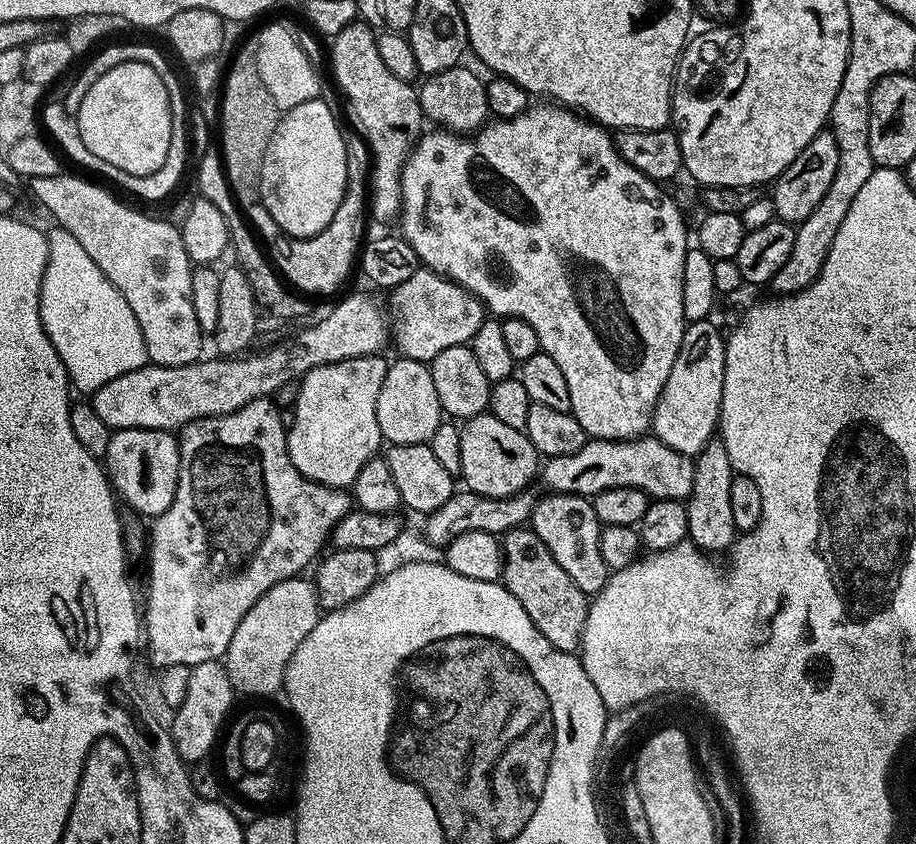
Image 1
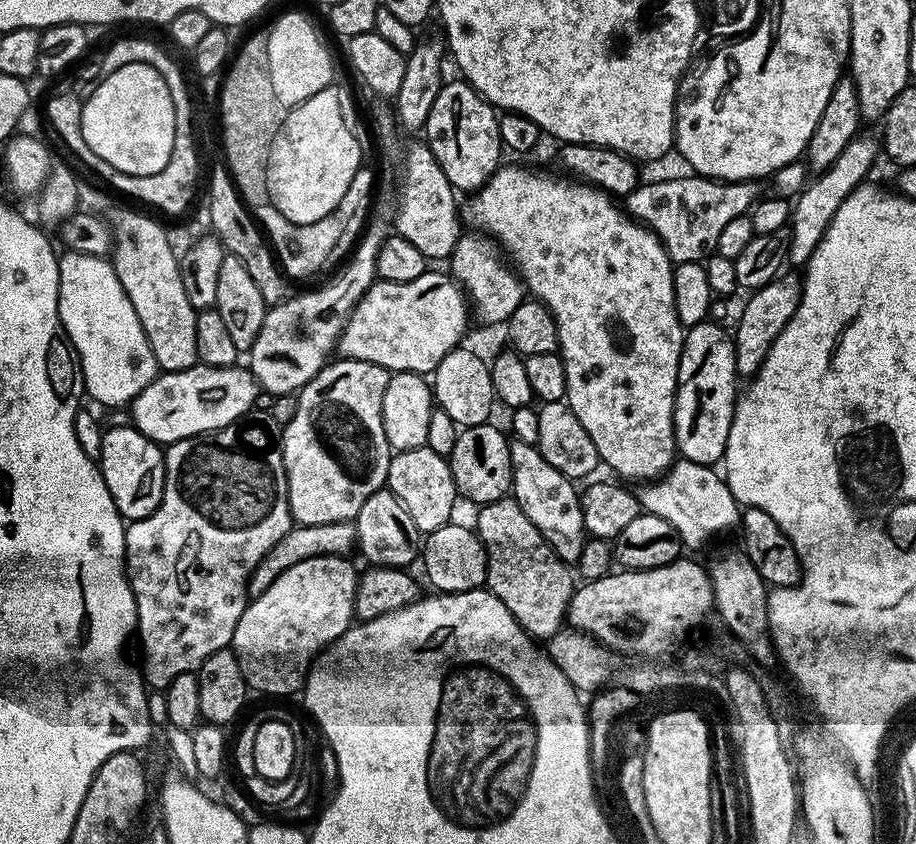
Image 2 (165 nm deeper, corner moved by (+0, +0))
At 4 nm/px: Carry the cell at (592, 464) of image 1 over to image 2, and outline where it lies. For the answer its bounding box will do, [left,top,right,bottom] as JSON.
[639,459,742,549]

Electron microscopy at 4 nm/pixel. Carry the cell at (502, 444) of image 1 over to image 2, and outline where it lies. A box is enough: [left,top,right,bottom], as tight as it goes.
[450,423,512,506]

